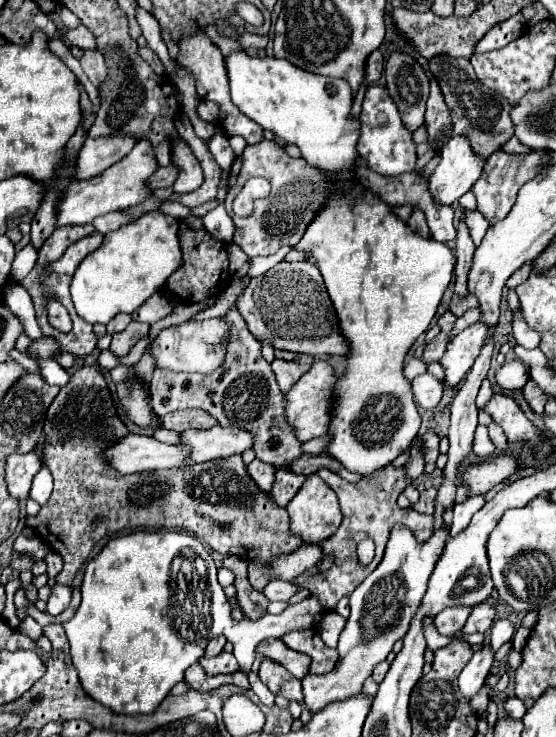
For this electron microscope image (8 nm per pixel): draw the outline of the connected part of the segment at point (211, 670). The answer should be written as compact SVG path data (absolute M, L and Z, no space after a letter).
M220 652L214 658L202 658L200 660L204 672L208 672L208 676L216 676L216 674L232 674L232 672L240 672L240 664L236 662L234 654L228 652Z

